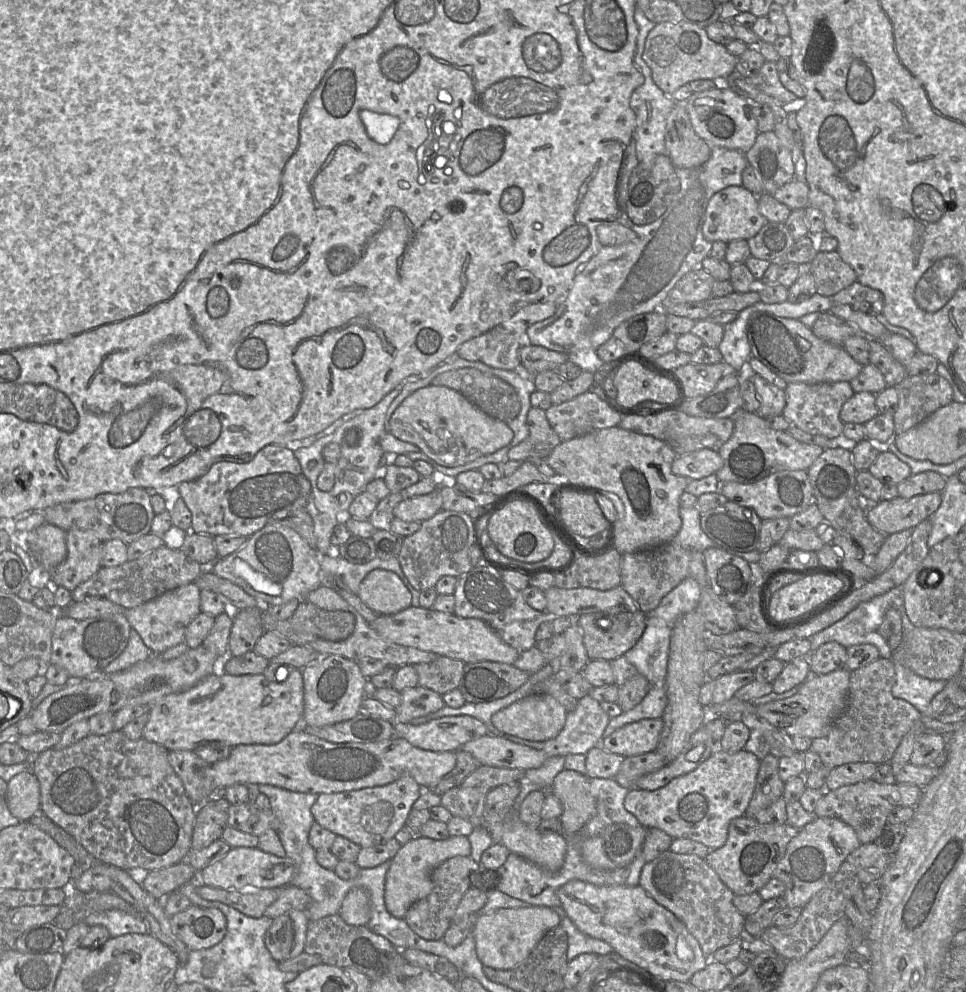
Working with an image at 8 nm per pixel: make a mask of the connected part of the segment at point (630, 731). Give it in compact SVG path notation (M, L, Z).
M662 718L642 719L603 738L600 747L624 758L652 752L657 748L662 729Z

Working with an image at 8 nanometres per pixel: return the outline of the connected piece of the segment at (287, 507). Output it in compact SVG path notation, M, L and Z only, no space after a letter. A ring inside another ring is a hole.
M277 444L266 445L249 462L215 463L203 476L180 483L177 489L192 514L190 530L213 537L250 537L274 519L305 509L312 492L293 451Z

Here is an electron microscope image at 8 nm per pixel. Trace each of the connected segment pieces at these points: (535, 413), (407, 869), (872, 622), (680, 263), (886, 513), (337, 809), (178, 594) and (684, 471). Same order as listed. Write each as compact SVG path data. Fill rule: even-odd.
M531 407L527 414L528 437L508 451L508 459L527 461L529 458L546 459L561 439L552 429L545 410Z
M415 835L409 842L401 846L391 860L385 880L384 902L387 911L396 918L404 919L411 905L432 891L433 870L450 858L470 856L470 853L471 845L467 836L450 836L445 840L434 840Z
M897 586L884 594L859 604L844 618L811 636L809 638L811 652L816 651L821 645L831 641L835 641L845 648L849 648L850 646L858 644L872 644L877 647L881 658L890 659L892 657L892 651L885 639L880 635L879 627L884 620L886 611L890 607L893 607L894 599L901 596L901 594L902 586Z
M710 147L711 155L708 161L706 161L701 166L695 168L676 168L675 172L680 181L680 187L678 192L673 196L670 204L668 205L664 214L657 219L655 222L647 224L647 225L636 225L629 221L628 218L622 217L620 215L618 223L623 226L631 229L637 234L637 239L634 242L626 243L618 246L602 246L599 249L599 252L592 257L585 266L583 266L575 275L573 284L567 293L567 295L557 304L557 310L555 314L543 321L537 322L527 329L527 343L537 346L542 346L547 348L548 350L560 352L569 355L571 352L576 352L582 349L597 349L599 346L604 344L607 340L609 340L613 336L614 330L624 321L629 320L630 318L654 312L657 309L662 307L662 304L668 299L668 296L678 281L688 274L691 271L699 270L701 268L702 261L709 256L712 243L707 241L702 233L702 226L705 220L705 212L709 200L711 197L717 193L718 191L730 187L730 186L742 186L742 171L748 166L748 162L745 158L743 152L738 150L731 150L722 147Z
M932 492L910 498L896 497L891 500L865 502L866 519L876 530L890 535L913 529L928 519L940 506L942 494Z
M404 775L383 786L321 793L311 807L311 813L315 822L335 835L345 837L360 847L373 847L395 838L396 833L406 825L421 788L414 778Z
M192 582L167 591L136 607L128 608L125 610L125 615L144 644L155 653L162 653L184 641L187 626L200 612L200 589Z
M708 448L676 456L671 470L677 476L701 479L716 474L723 467L723 459L718 451Z

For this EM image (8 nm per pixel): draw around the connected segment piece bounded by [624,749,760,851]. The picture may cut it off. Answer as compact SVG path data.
M745 749L729 754L712 753L692 772L674 778L657 790L629 789L625 809L645 828L658 828L673 839L688 838L704 844L710 851L722 847L731 820L744 816L755 790L760 760Z

